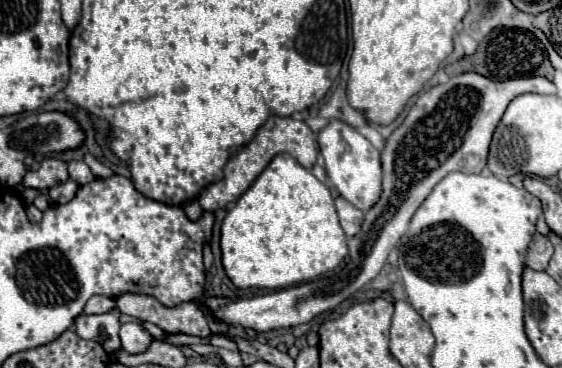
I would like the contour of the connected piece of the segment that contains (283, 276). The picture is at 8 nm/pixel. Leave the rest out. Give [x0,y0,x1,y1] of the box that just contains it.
[221,154,347,288]

